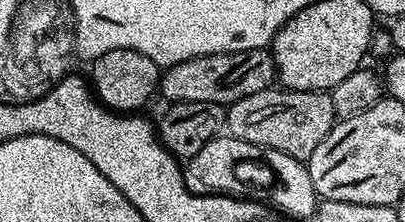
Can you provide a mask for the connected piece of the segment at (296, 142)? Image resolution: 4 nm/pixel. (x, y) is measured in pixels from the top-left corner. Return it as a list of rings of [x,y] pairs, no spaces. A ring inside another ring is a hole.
[[[267,88],[233,102],[226,111],[225,129],[231,138],[276,148],[276,152],[288,152],[288,156],[306,162],[320,148],[320,140],[328,136],[335,121],[334,105],[327,91]]]

